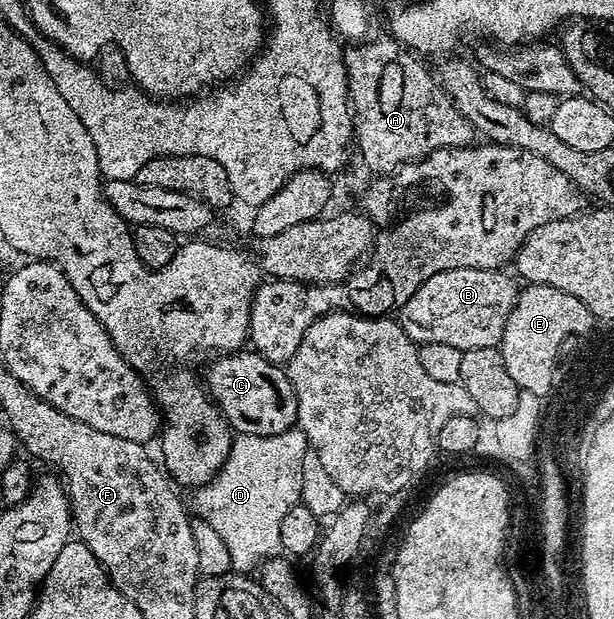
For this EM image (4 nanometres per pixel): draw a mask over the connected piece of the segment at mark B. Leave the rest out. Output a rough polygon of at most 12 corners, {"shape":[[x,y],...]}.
{"shape":[[435,272],[401,303],[418,344],[500,347],[518,279]]}

